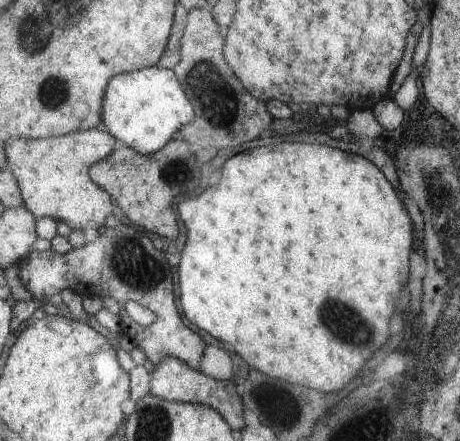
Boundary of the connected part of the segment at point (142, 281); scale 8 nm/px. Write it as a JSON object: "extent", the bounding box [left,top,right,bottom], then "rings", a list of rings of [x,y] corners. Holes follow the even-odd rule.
{"extent":[20,224,205,370],"rings":[[[121,224],[102,229],[96,241],[73,248],[65,255],[52,249],[32,251],[26,260],[21,261],[20,276],[36,299],[43,300],[44,295],[55,295],[67,287],[80,295],[112,296],[120,305],[121,332],[143,351],[153,365],[169,356],[181,360],[194,370],[198,369],[205,344],[197,333],[181,321],[173,297],[171,269],[163,259],[163,253],[153,247],[143,232]],[[129,301],[154,313],[154,320],[147,327],[133,324],[126,310]]]}

